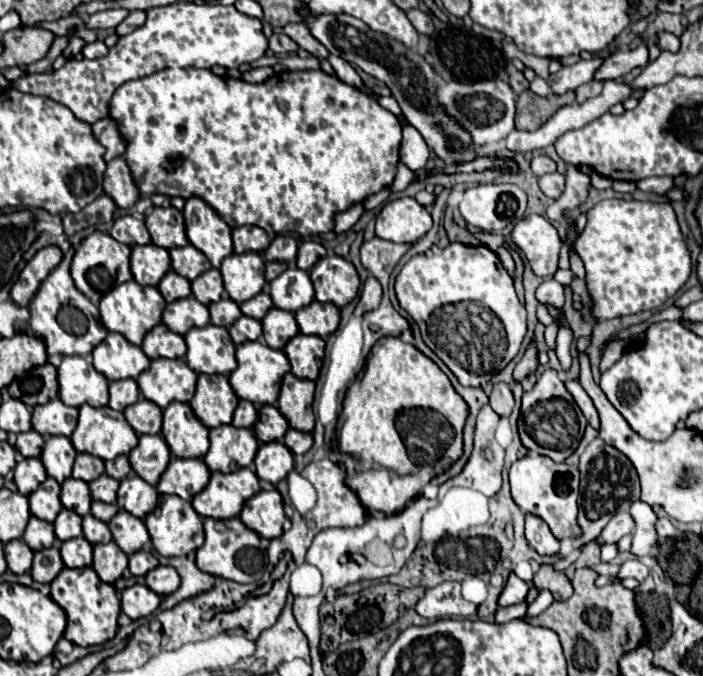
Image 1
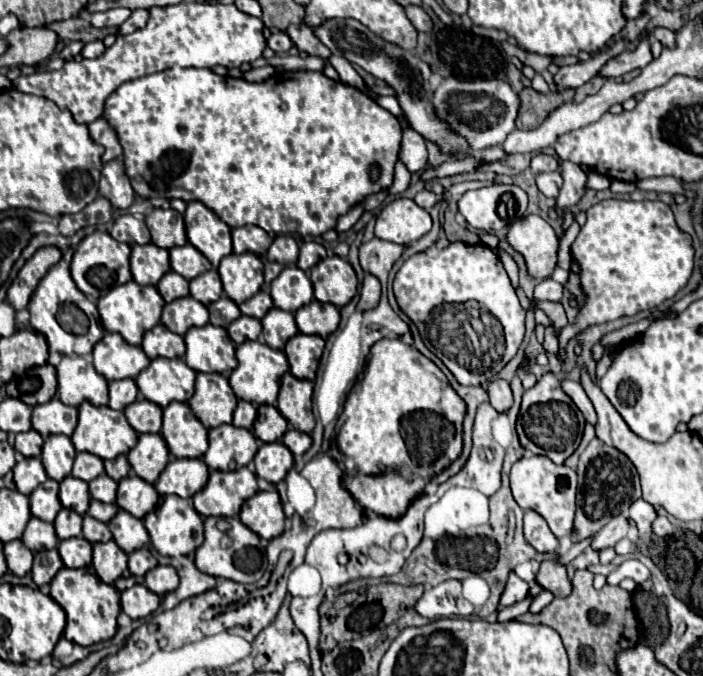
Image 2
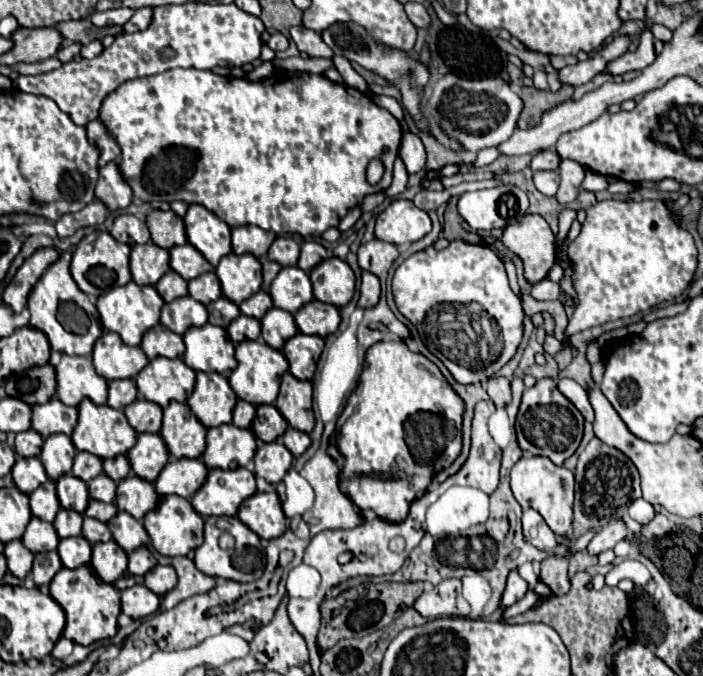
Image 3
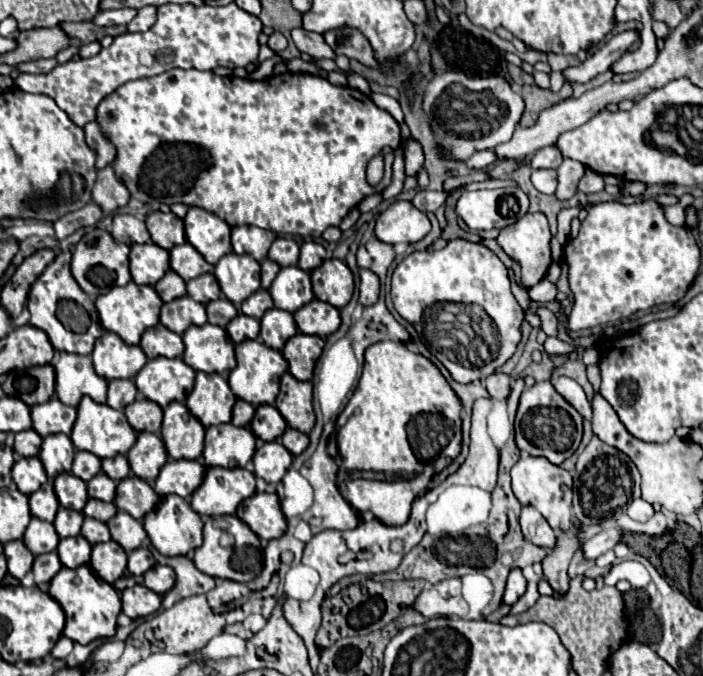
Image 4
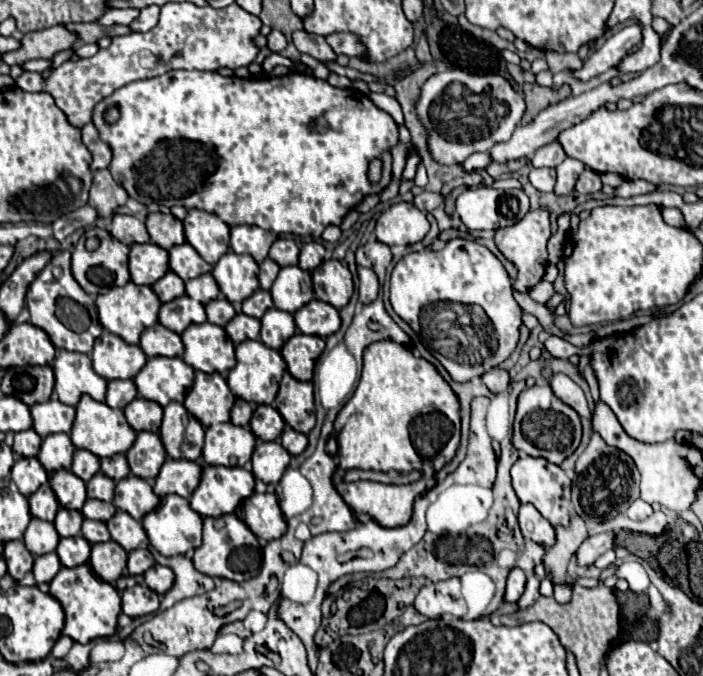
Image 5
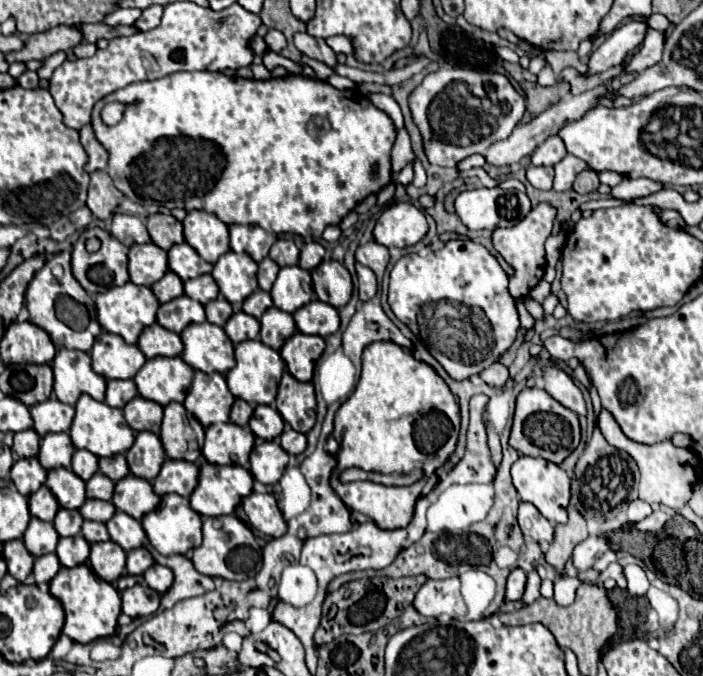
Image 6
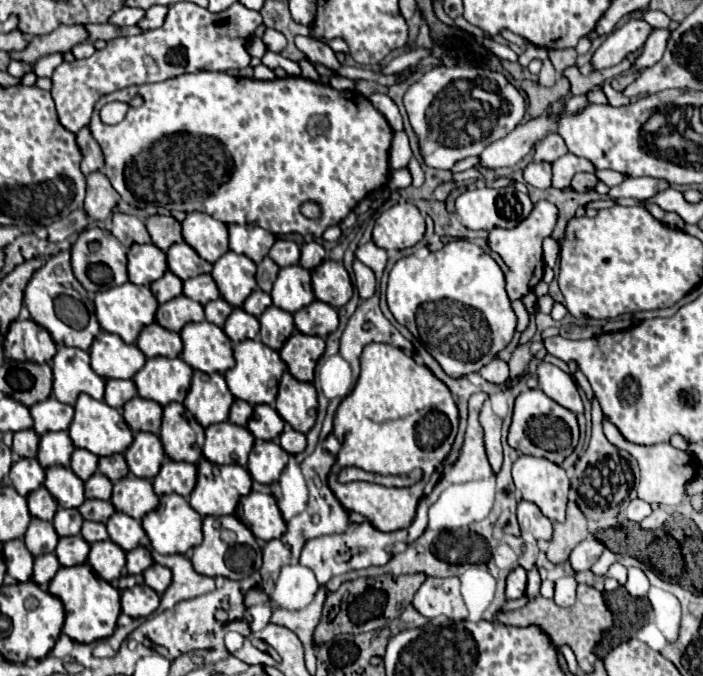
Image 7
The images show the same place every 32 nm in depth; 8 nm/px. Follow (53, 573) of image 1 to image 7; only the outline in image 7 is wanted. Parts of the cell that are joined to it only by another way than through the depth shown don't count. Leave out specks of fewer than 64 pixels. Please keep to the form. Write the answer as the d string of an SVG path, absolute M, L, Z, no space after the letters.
M44 554L44 556L36 556L34 558L34 582L36 584L48 584L52 580L52 576L56 576L60 568L60 562L54 554Z

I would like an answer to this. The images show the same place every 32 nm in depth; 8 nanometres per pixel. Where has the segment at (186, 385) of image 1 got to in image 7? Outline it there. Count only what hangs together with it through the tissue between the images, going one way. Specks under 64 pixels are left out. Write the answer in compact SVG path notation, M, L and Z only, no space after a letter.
M148 358L142 370L134 376L134 384L142 398L162 406L184 402L192 382L192 368L180 358Z

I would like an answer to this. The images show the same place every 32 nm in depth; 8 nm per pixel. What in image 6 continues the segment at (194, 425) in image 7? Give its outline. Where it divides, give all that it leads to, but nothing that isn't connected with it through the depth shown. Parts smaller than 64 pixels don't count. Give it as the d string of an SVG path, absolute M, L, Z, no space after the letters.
M172 402L164 408L160 440L168 458L196 462L202 456L204 428L180 402Z

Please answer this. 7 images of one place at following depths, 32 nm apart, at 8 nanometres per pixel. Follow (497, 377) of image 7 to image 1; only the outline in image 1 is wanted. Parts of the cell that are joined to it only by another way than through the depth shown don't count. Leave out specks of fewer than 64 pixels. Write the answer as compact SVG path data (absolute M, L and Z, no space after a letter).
M496 384L490 394L490 406L500 418L508 418L514 408L514 396L508 388L508 384Z

